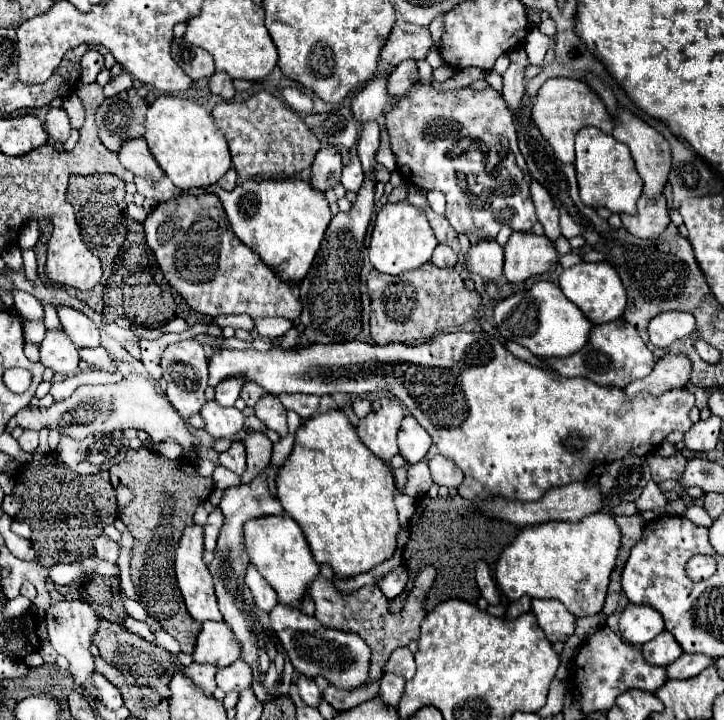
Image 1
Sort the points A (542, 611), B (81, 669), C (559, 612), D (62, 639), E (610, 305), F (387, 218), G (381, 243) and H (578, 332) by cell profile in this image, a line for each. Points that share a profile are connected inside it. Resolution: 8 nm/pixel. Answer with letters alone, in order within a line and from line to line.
A C
B D
E
F G
H

